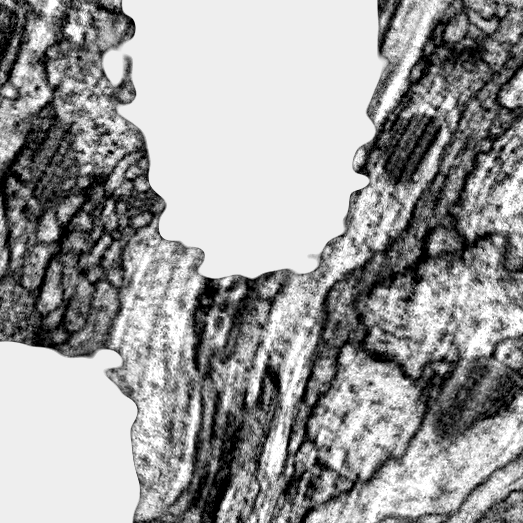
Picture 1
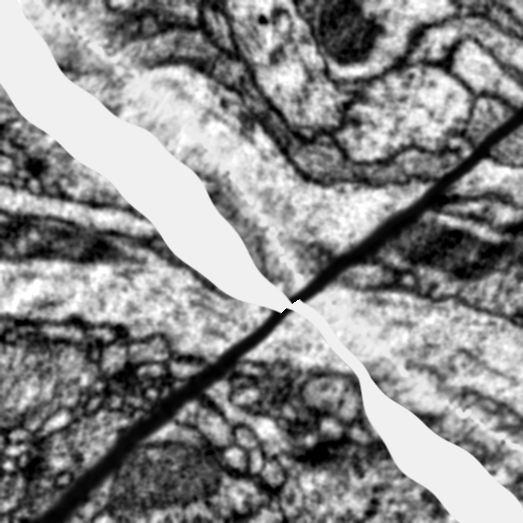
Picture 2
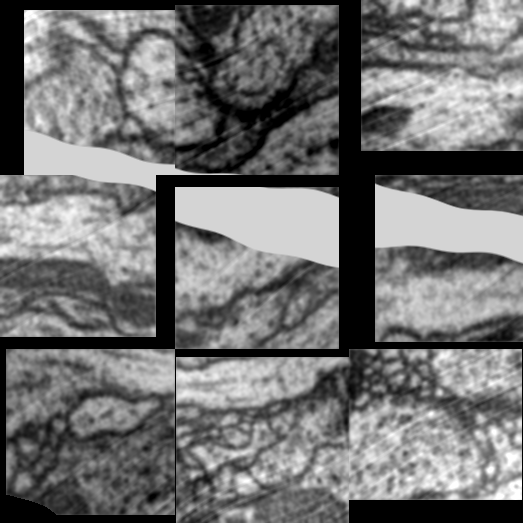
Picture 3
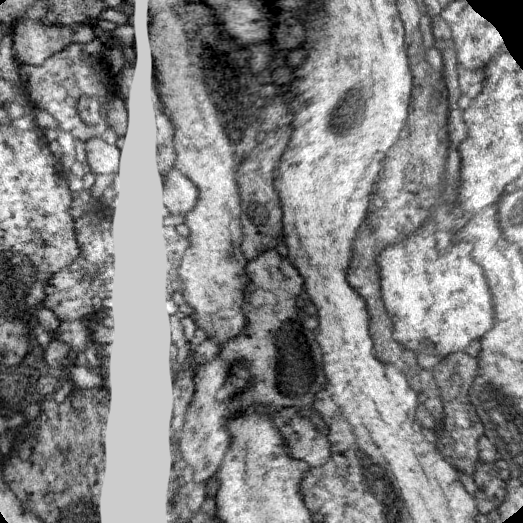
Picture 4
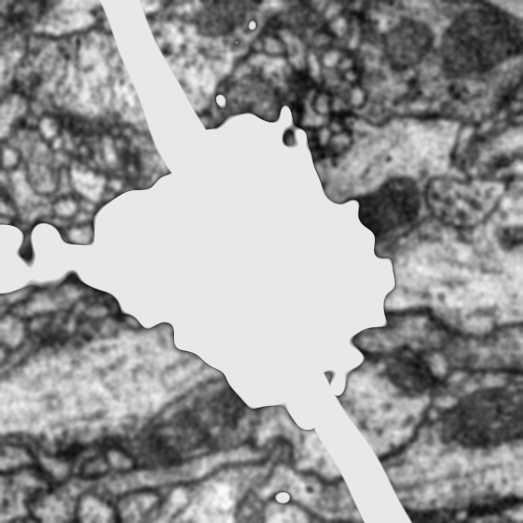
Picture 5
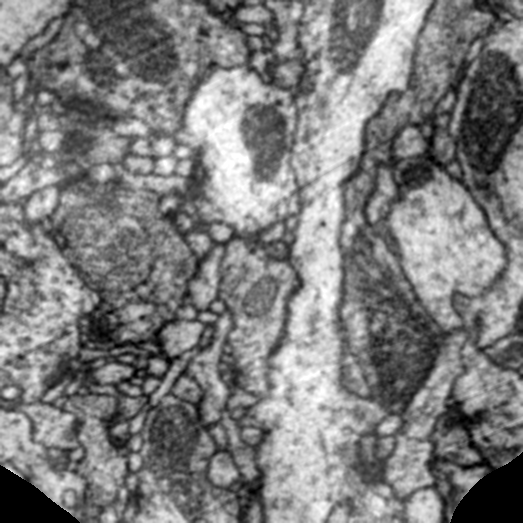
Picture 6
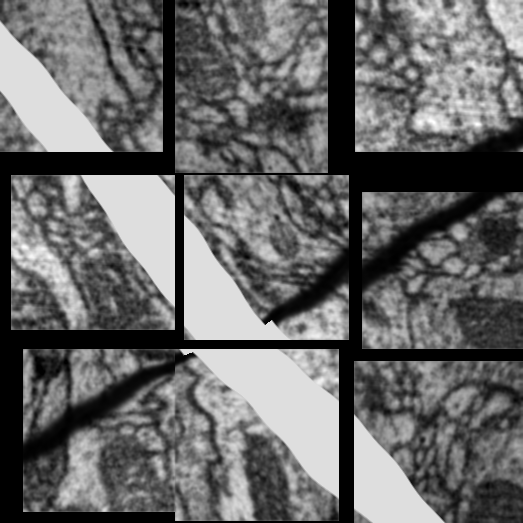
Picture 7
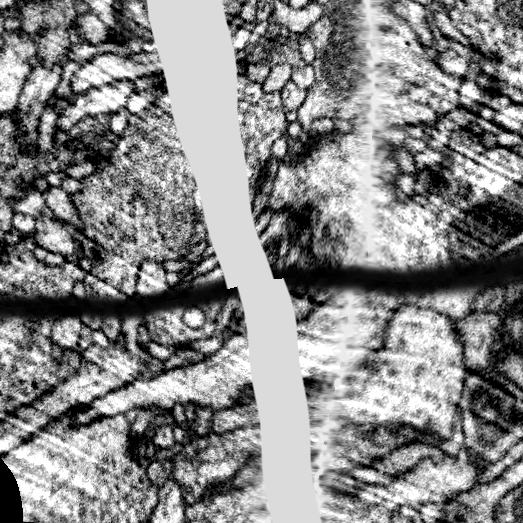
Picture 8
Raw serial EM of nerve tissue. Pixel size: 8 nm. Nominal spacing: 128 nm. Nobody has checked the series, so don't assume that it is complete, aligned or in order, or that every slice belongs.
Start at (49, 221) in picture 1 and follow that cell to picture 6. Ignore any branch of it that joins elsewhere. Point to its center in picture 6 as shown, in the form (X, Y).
(41, 204)

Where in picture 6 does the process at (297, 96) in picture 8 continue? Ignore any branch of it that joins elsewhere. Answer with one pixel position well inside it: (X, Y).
(142, 165)

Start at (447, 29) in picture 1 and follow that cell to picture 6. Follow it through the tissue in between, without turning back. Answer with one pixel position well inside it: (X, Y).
(223, 469)

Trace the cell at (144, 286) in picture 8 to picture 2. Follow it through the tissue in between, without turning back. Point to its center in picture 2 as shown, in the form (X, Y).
(157, 349)

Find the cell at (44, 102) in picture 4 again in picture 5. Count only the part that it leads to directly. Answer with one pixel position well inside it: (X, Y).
(31, 207)

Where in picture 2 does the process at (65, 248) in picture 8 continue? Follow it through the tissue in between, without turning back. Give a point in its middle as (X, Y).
(113, 363)

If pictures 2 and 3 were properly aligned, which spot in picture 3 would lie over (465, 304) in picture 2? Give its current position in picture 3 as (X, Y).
(14, 308)

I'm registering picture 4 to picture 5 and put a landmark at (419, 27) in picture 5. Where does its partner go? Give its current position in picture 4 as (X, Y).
(57, 472)

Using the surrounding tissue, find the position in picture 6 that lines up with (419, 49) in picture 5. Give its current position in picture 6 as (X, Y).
(105, 60)

